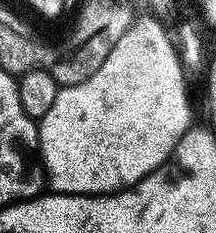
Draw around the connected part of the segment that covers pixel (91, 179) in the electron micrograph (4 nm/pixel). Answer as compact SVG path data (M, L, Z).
M147 17L148 19L138 18L132 21L123 33L122 39L118 41L110 55L106 57L106 61L102 61L98 65L92 75L86 77L84 81L72 86L61 86L58 97L54 97L54 105L50 105L50 110L38 120L38 130L40 132L40 157L46 183L53 192L61 195L110 195L113 191L126 191L138 181L142 181L142 177L146 177L154 169L164 166L167 159L172 158L172 151L178 145L178 141L190 129L193 122L192 113L188 105L188 93L184 85L184 77L182 75L181 58L178 51L172 48L168 41L167 35L162 31L161 23L157 18Z

